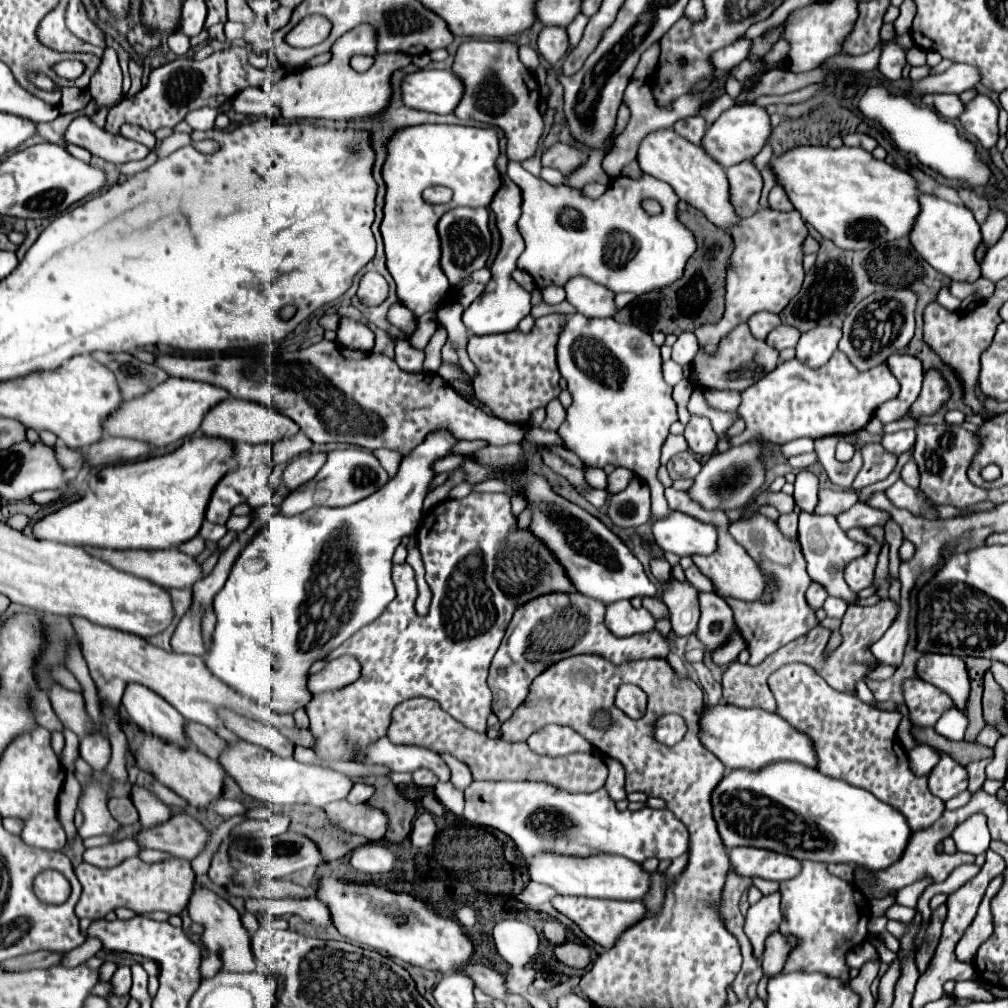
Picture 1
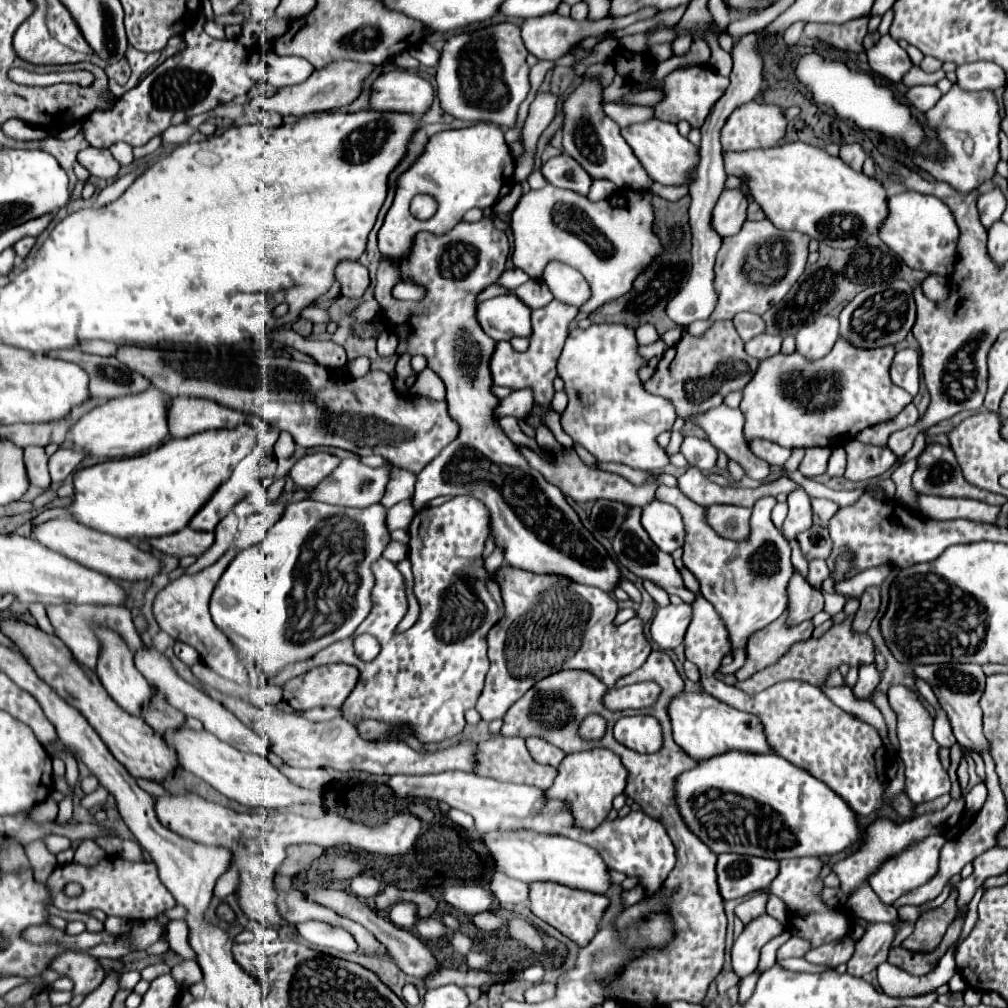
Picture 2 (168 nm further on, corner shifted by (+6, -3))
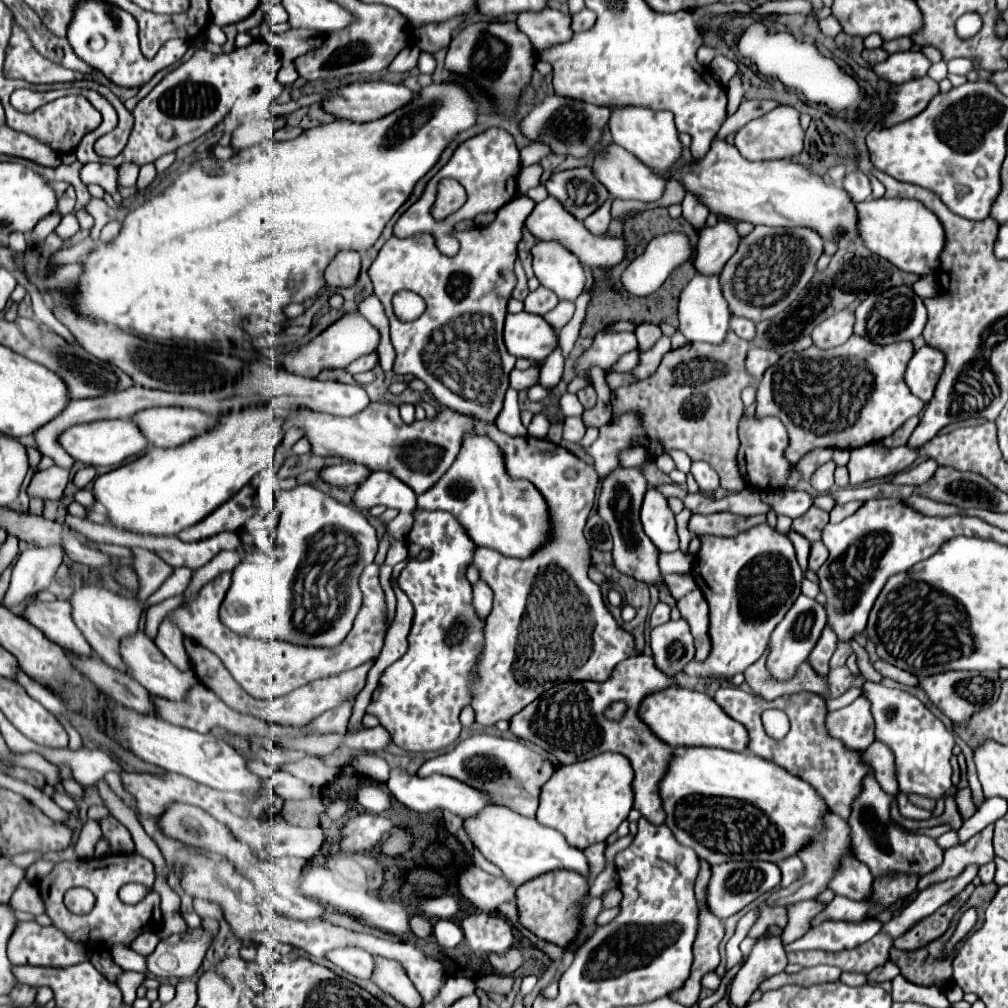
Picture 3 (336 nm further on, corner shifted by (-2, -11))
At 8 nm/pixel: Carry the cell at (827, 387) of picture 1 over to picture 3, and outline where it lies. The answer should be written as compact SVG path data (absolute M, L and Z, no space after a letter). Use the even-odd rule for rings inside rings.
M852 335L844 345L828 351L820 351L812 345L802 353L786 353L780 357L780 363L768 367L756 387L756 417L778 417L786 425L790 443L784 451L784 457L790 463L800 461L806 453L818 447L856 449L874 441L882 441L884 437L892 435L908 417L918 415L924 409L924 403L916 395L912 395L912 391L904 383L904 369L912 355L914 349L910 341L882 347L876 343L868 343L858 335ZM792 417L800 417L800 425L796 425Z

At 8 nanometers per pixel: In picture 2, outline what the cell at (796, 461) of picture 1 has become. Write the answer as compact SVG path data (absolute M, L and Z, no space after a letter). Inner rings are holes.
M810 447L810 449L806 449L806 455L804 455L798 471L804 477L818 477L818 475L826 473L828 457L830 457L828 447Z

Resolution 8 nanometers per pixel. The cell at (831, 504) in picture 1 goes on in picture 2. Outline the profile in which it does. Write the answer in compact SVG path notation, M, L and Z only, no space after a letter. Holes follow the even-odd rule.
M810 499L810 505L812 505L812 521L814 525L820 525L820 527L826 527L830 517L838 511L838 505L830 499Z

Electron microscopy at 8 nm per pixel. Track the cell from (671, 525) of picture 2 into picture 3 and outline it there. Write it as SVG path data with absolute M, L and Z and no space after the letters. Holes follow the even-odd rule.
M654 487L648 489L648 495L642 503L642 523L646 535L660 547L664 553L674 553L680 549L678 533L676 533L676 519L664 495L660 495Z

